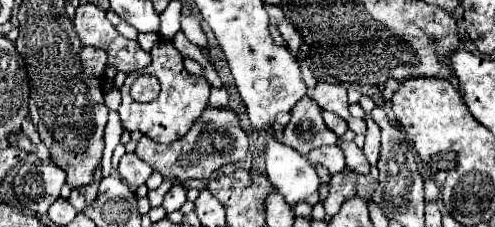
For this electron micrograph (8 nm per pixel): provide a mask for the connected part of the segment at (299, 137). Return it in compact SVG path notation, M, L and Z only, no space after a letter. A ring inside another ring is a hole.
M302 98L292 108L292 120L284 128L282 142L300 154L308 154L314 148L330 146L338 142L338 136L324 124L320 108L314 100Z

